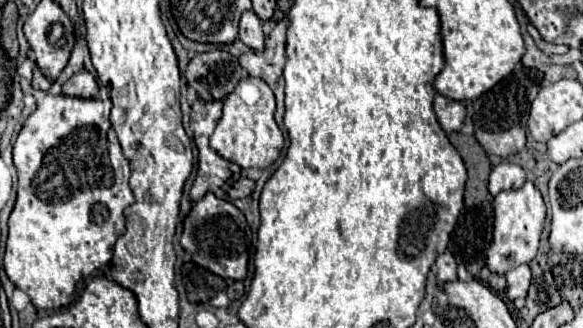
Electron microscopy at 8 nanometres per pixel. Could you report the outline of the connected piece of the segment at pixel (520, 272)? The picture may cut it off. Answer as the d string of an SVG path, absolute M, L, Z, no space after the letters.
M518 265L506 273L508 281L508 297L514 301L516 297L526 297L530 289L530 265Z

